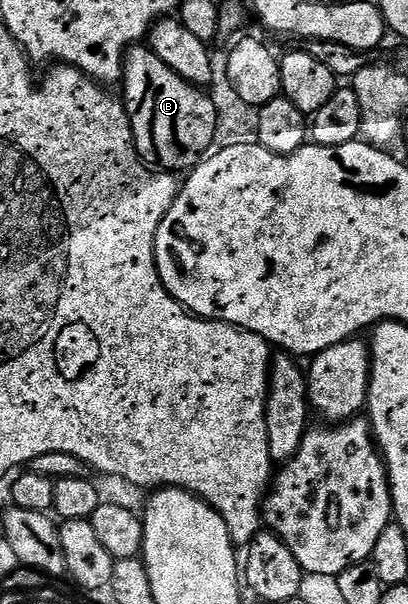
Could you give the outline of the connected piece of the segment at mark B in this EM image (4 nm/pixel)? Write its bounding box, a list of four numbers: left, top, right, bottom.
[121,45,219,173]

